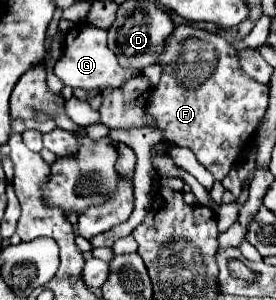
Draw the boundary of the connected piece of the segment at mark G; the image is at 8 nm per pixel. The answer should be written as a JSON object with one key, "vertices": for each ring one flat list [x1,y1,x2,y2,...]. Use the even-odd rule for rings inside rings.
{"vertices":[[78,23,66,33,64,51,62,51,62,57,54,65,54,73,64,85,68,85,72,89,80,87,80,89,86,89,86,91,118,89,128,79,140,75,140,71,136,71,136,69,120,67,116,55,106,45,106,31,98,29,98,27,92,27,90,23]]}

